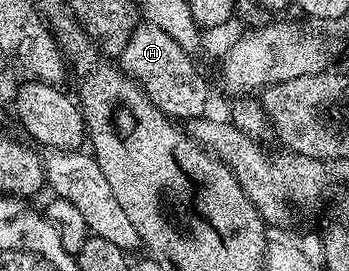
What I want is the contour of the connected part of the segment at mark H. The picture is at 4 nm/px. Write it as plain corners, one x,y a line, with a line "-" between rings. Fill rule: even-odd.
139,23
132,39
128,39
128,47
124,47
120,67
142,86
161,113
185,123
193,117
207,116
209,109
206,108
210,105
210,89
201,71
194,66
194,60
191,54
182,50
180,43
176,43
176,39
172,39
172,35
168,35
168,31
160,31
160,27
149,23

